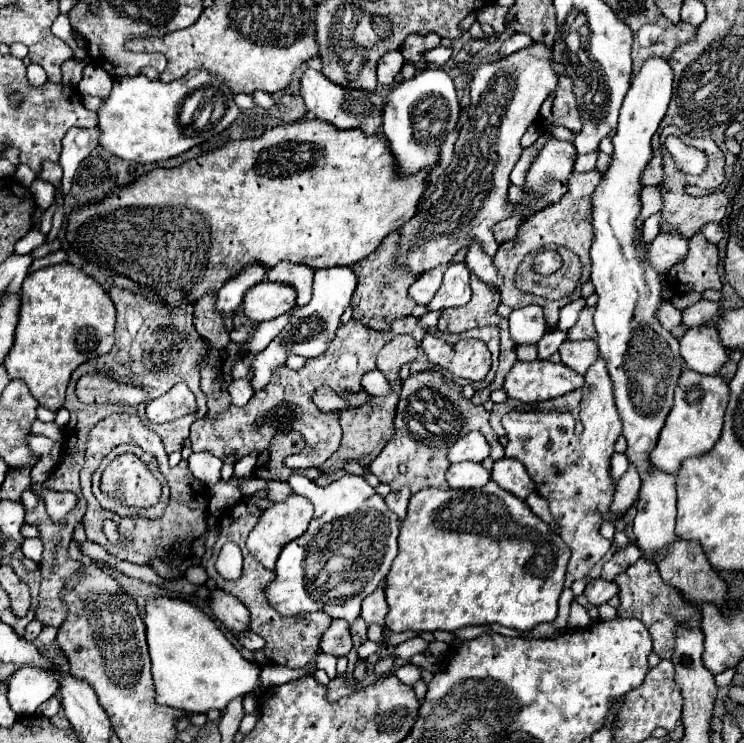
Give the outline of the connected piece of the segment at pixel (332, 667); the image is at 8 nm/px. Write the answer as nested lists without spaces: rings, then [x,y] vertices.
[[[322,654],[320,658],[317,658],[316,668],[326,670],[326,674],[330,676],[330,678],[334,678],[336,676],[336,658],[334,656],[328,656],[328,654]]]

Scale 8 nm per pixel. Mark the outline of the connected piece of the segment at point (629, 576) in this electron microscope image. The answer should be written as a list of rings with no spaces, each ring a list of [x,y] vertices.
[[[640,558],[636,564],[632,564],[628,570],[624,570],[620,576],[616,576],[614,582],[620,588],[618,596],[622,600],[622,604],[618,606],[618,616],[620,618],[642,620],[644,626],[648,628],[650,636],[652,636],[654,652],[660,658],[670,658],[672,656],[674,632],[676,632],[678,624],[682,624],[682,622],[686,622],[688,626],[698,626],[700,624],[700,610],[690,608],[684,602],[684,598],[680,596],[680,592],[660,578],[660,572],[658,572],[656,564],[652,564],[650,560]]]

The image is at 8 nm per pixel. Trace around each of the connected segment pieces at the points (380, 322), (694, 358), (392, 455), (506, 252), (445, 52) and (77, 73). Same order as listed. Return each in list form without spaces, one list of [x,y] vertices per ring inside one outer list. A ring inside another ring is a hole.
[[[390,232],[370,256],[362,258],[352,266],[352,270],[358,276],[358,286],[352,296],[354,318],[376,330],[388,328],[388,324],[392,324],[392,320],[396,318],[410,316],[412,308],[416,306],[408,298],[408,288],[416,280],[416,276],[408,276],[408,272],[404,272],[402,268],[392,266],[392,260],[396,254],[396,238],[398,238],[398,232]]]
[[[712,324],[688,328],[680,338],[680,356],[686,366],[700,374],[718,374],[720,366],[728,360],[726,348],[718,340],[718,332]]]
[[[424,370],[418,374],[412,374],[404,380],[398,408],[396,408],[396,434],[392,440],[386,444],[386,448],[372,460],[370,470],[376,474],[380,482],[390,484],[394,492],[400,488],[410,488],[412,494],[416,494],[422,488],[448,488],[446,482],[446,470],[448,470],[448,458],[446,452],[448,448],[464,434],[478,430],[484,434],[486,442],[490,444],[489,457],[500,460],[504,456],[504,448],[490,424],[488,424],[490,412],[484,406],[474,406],[470,400],[462,396],[462,388],[442,376],[438,370]],[[404,464],[406,472],[400,472],[398,466]]]
[[[596,168],[588,170],[588,172],[572,172],[568,194],[564,194],[558,204],[552,204],[552,206],[536,212],[530,220],[526,220],[526,224],[522,224],[522,228],[518,232],[518,240],[510,240],[510,242],[500,244],[500,248],[498,248],[496,256],[494,256],[494,264],[496,264],[498,272],[500,272],[500,276],[504,278],[502,304],[506,304],[510,308],[520,308],[520,306],[528,306],[528,304],[542,306],[550,330],[556,330],[560,308],[566,306],[566,298],[554,302],[554,300],[546,300],[546,298],[540,298],[540,296],[526,294],[526,292],[518,290],[514,286],[514,274],[516,274],[516,268],[524,260],[526,254],[536,252],[536,250],[540,250],[540,248],[544,248],[548,244],[554,244],[554,246],[564,246],[564,248],[568,248],[568,250],[572,250],[574,254],[580,256],[582,266],[584,266],[580,284],[584,284],[590,278],[590,266],[592,266],[590,246],[592,246],[592,240],[594,240],[594,230],[592,230],[592,194],[596,190],[596,184],[600,184],[600,180],[602,180],[602,176],[600,176],[600,172]]]
[[[438,46],[424,54],[424,58],[429,63],[445,64],[452,56],[453,50],[451,47]]]
[[[72,58],[66,60],[66,62],[62,64],[62,82],[76,86],[78,80],[82,78],[82,68],[84,68],[84,64],[88,64],[88,58],[82,60],[82,62],[72,60]]]

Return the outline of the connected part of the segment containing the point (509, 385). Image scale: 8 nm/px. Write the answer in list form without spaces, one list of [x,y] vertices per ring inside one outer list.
[[[532,360],[512,366],[504,380],[504,390],[510,398],[532,404],[550,398],[564,396],[572,390],[584,386],[584,376],[564,366],[562,362],[550,360]]]

